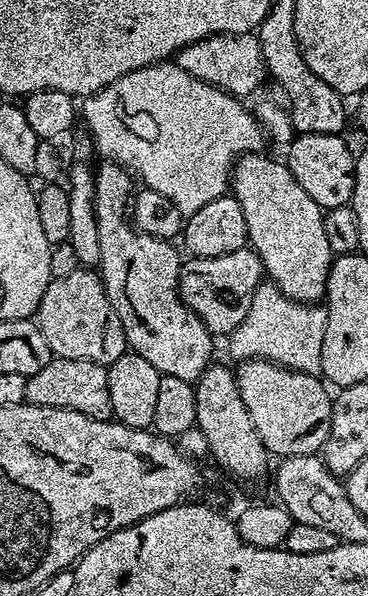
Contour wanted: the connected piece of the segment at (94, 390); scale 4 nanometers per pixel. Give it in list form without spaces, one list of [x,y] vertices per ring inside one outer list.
[[[53,357],[42,371],[38,371],[26,383],[26,402],[38,407],[58,407],[66,411],[78,411],[90,419],[113,420],[110,407],[110,383],[108,370],[103,365],[86,359],[62,359]]]

